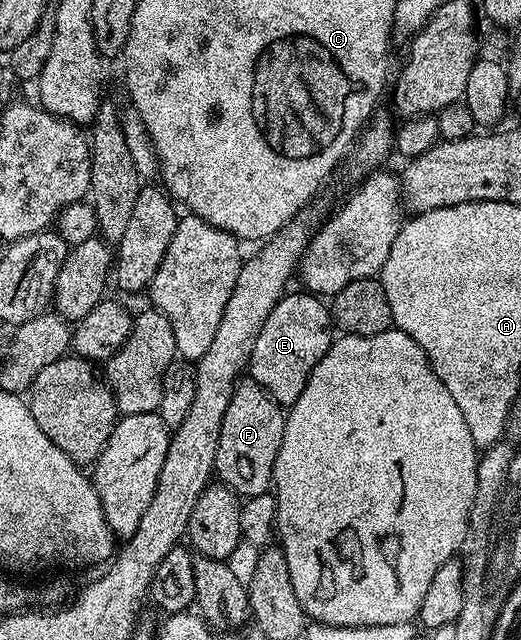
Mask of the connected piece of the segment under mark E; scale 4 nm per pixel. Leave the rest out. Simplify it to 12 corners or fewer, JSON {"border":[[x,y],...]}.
{"border":[[286,293],[249,377],[296,404],[336,337],[319,295]]}

